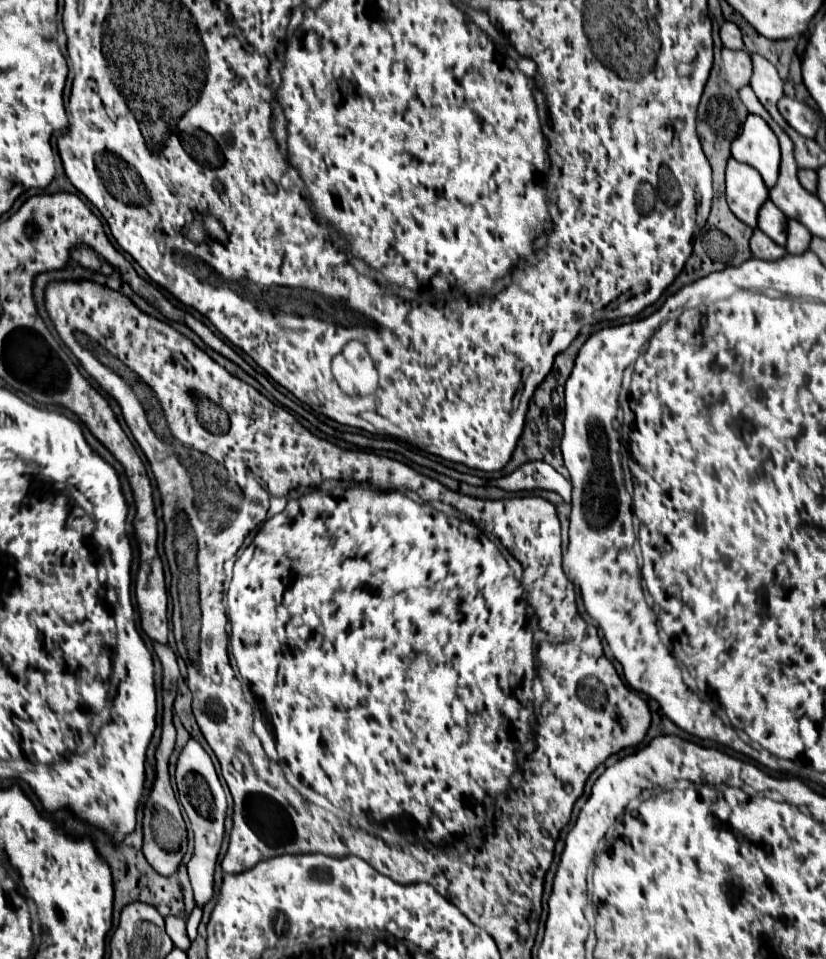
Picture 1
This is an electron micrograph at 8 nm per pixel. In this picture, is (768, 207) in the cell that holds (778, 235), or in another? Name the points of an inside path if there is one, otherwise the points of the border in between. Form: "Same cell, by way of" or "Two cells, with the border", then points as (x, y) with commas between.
Same cell, by way of (777, 222)

